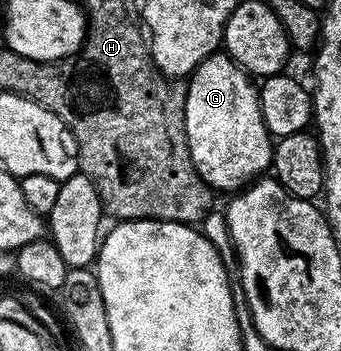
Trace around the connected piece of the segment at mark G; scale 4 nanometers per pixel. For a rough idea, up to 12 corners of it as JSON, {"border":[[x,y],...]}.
{"border":[[225,52],[186,83],[193,164],[212,191],[268,173],[259,86]]}

